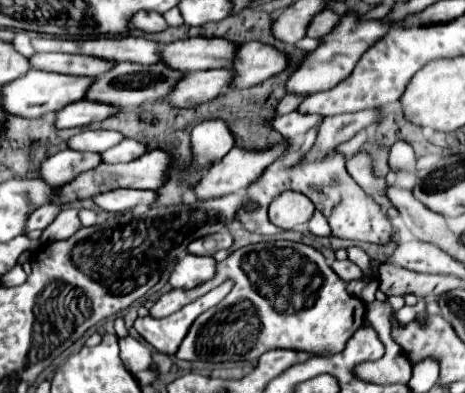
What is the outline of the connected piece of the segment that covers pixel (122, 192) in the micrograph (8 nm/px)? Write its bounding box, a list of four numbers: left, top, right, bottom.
[93,189,157,213]

